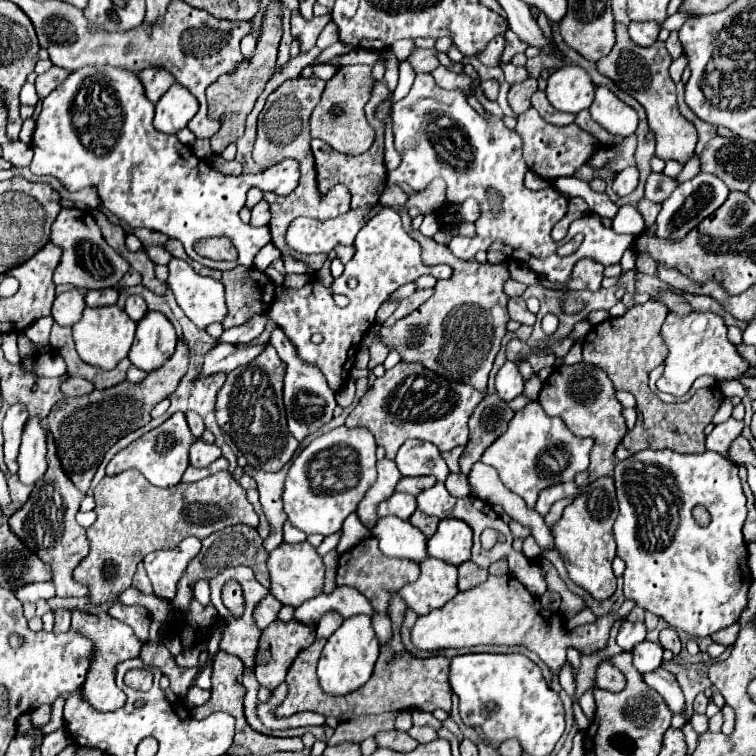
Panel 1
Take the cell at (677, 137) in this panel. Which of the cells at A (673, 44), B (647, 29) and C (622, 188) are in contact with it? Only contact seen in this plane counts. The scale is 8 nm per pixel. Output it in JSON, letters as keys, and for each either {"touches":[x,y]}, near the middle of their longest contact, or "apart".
{"A":{"touches":[667,51]},"B":{"touches":[636,43]},"C":"apart"}

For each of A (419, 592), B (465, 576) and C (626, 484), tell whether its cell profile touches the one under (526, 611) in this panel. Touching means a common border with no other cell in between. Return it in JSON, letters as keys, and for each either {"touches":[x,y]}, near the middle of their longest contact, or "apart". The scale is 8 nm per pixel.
{"A":{"touches":[440,607]},"B":{"touches":[476,585]},"C":{"touches":[631,600]}}

